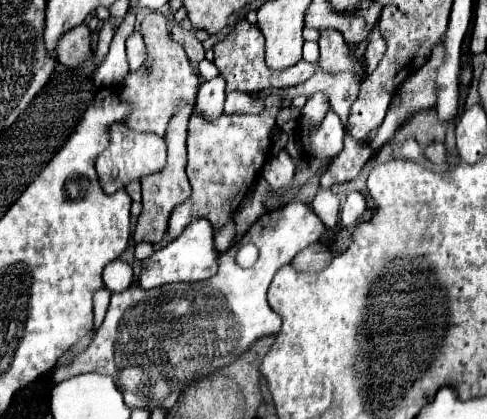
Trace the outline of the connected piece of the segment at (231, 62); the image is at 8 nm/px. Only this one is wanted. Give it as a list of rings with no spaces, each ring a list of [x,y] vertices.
[[[239,21],[237,27],[221,41],[215,45],[215,65],[219,69],[219,75],[225,77],[227,81],[227,91],[247,91],[251,95],[255,95],[257,91],[263,91],[263,89],[269,89],[269,87],[277,87],[277,89],[283,89],[283,87],[293,87],[297,83],[303,83],[305,79],[309,79],[313,75],[313,65],[305,63],[305,61],[299,61],[297,65],[289,67],[289,69],[269,69],[265,65],[265,57],[263,57],[263,33],[247,23],[247,21]]]

